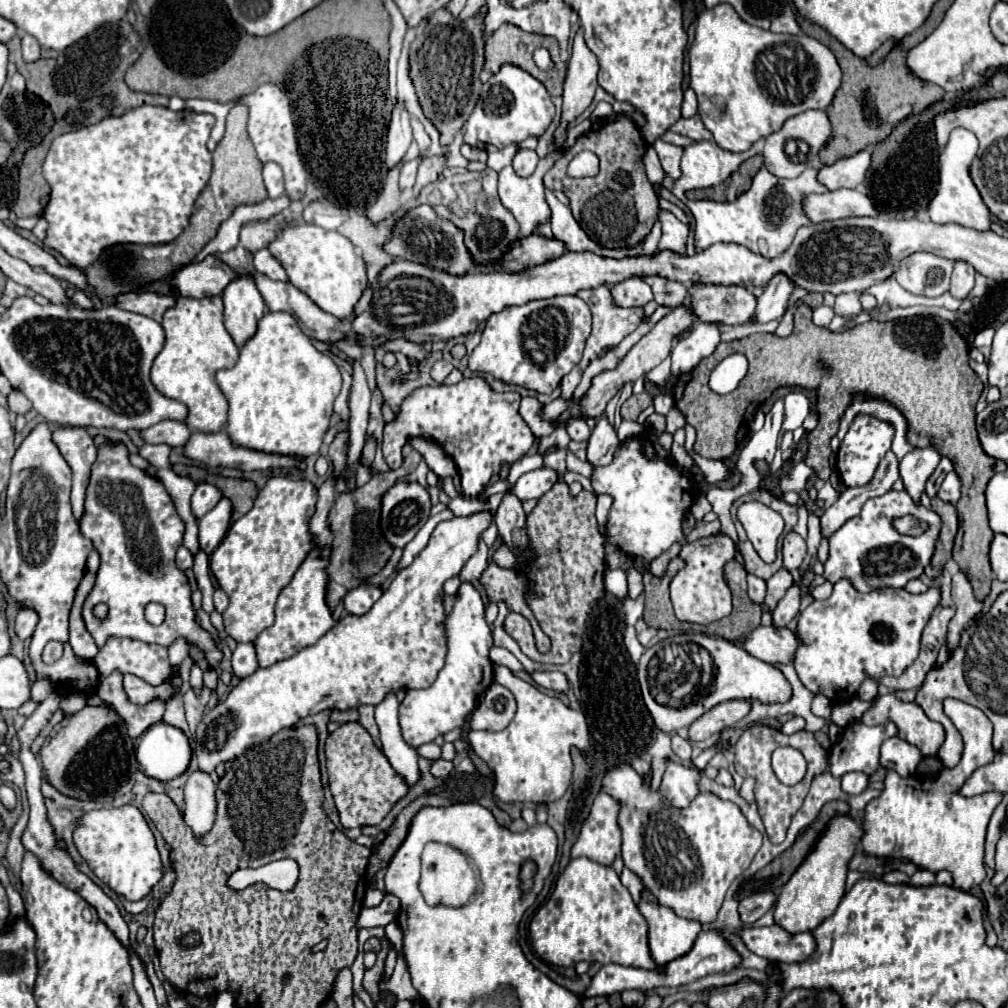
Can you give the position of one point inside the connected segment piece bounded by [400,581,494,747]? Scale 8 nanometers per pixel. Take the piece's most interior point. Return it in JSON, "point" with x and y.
{"point":[424,715]}

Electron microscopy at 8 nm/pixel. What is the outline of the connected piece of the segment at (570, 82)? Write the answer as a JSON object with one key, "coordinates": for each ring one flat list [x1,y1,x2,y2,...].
{"coordinates":[[578,31,574,37,574,49,572,49,572,57,570,57,568,73,564,81,562,117,560,117,560,125,554,131,552,151,558,151,562,155,568,153,568,147,566,147,568,125,576,121,584,113,584,109,592,103,594,91,598,87,596,75,598,75,598,59,586,47,582,31]]}

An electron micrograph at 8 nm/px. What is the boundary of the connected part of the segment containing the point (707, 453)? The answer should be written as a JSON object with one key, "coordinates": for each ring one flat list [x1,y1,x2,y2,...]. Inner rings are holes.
{"coordinates":[[800,305,794,317,794,331,788,337,754,333,730,343,720,343,710,357,702,359,698,367,690,371,682,397,674,401,674,405,684,415,686,423,696,429,694,451,708,459,726,459,736,451,744,435,748,435,754,411,774,389,798,385,816,391,820,425,808,433,808,455,804,461,822,481,828,481,832,473,828,463,832,453,828,433,838,431,838,419,848,407,852,393,864,391,892,401,908,419,910,445,924,447,932,443,954,463,954,471,962,483,962,497,956,503,960,527,954,543,954,559,960,569,966,571,976,599,986,599,992,581,988,547,994,533,988,525,984,491,992,475,1006,471,1006,463,988,457,978,443,974,407,982,393,982,381,978,379,976,391,976,373,968,365,968,359,970,349,962,335,950,321,938,315,916,315,888,323,872,319,842,333,832,333,828,327,814,325,812,309],[730,353,746,355,748,373,732,393,718,395,708,387,708,375]]}

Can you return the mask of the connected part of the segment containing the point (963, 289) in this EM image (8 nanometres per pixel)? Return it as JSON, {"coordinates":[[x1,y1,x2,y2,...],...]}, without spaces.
{"coordinates":[[954,261,952,283,950,283,950,293,952,293,952,297,966,299,966,295,968,295,968,293,972,291,972,287,974,287,974,275,976,275,976,271,972,269,972,265,968,265,966,261]]}

